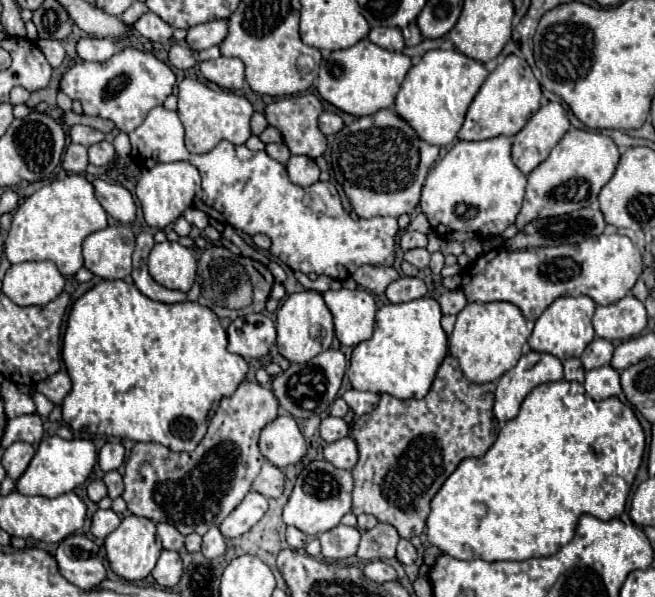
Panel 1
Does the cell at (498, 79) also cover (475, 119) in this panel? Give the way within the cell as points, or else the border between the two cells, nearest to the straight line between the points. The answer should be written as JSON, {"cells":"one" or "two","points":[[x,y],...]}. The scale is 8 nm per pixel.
{"cells":"one","points":[[484,100]]}

